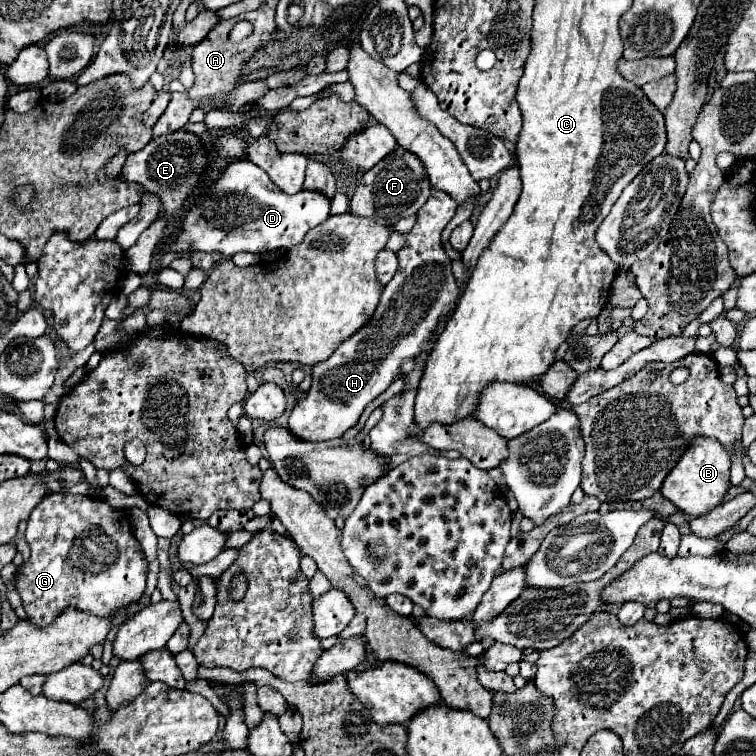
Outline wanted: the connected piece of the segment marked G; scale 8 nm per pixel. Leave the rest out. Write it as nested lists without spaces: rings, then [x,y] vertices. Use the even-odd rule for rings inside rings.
[[[49,493],[29,515],[25,537],[31,547],[31,557],[17,575],[17,591],[29,619],[35,625],[45,627],[53,623],[53,619],[57,619],[57,615],[69,607],[97,617],[111,617],[119,609],[139,601],[145,593],[147,559],[137,549],[131,519],[125,511],[111,509],[103,499],[89,495]]]

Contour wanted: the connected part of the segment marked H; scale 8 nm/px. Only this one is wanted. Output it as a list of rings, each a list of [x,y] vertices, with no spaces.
[[[431,191],[427,203],[415,215],[417,221],[415,221],[413,229],[405,235],[405,239],[409,241],[409,247],[405,247],[405,249],[401,249],[397,253],[399,271],[385,285],[379,307],[373,313],[371,321],[365,327],[361,327],[361,331],[357,331],[357,335],[343,341],[327,361],[313,365],[313,373],[311,373],[313,375],[313,385],[307,391],[305,399],[295,405],[295,409],[293,409],[291,417],[289,417],[289,431],[297,439],[305,439],[305,441],[311,441],[311,443],[331,441],[331,439],[341,437],[347,429],[355,427],[361,413],[365,411],[365,407],[373,399],[377,399],[401,375],[399,365],[405,359],[417,357],[421,345],[433,337],[441,317],[449,315],[453,311],[453,307],[457,303],[457,297],[459,297],[459,289],[457,289],[455,277],[451,273],[451,259],[447,257],[445,249],[441,247],[441,231],[451,221],[455,211],[457,211],[457,203],[453,203],[453,199],[447,193]]]

